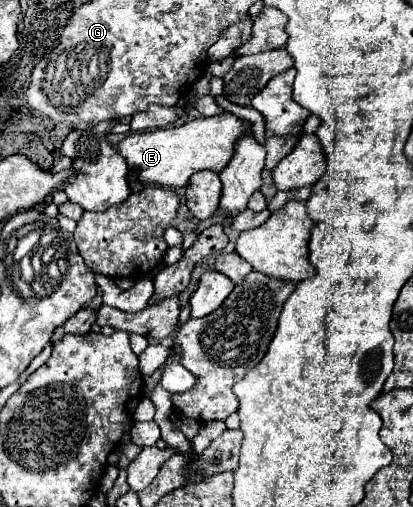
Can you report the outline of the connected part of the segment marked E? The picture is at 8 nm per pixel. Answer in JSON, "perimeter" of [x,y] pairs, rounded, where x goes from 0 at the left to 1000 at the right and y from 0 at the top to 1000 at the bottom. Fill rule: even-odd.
{"perimeter":[[[528,225],[508,233],[479,233],[450,241],[426,252],[383,252],[368,260],[329,260],[310,264],[291,284],[281,284],[281,300],[305,312],[315,339],[329,359],[378,363],[397,371],[436,371],[450,367],[460,347],[484,335],[533,339],[562,312],[571,276],[591,264],[591,241],[567,225]]]}

